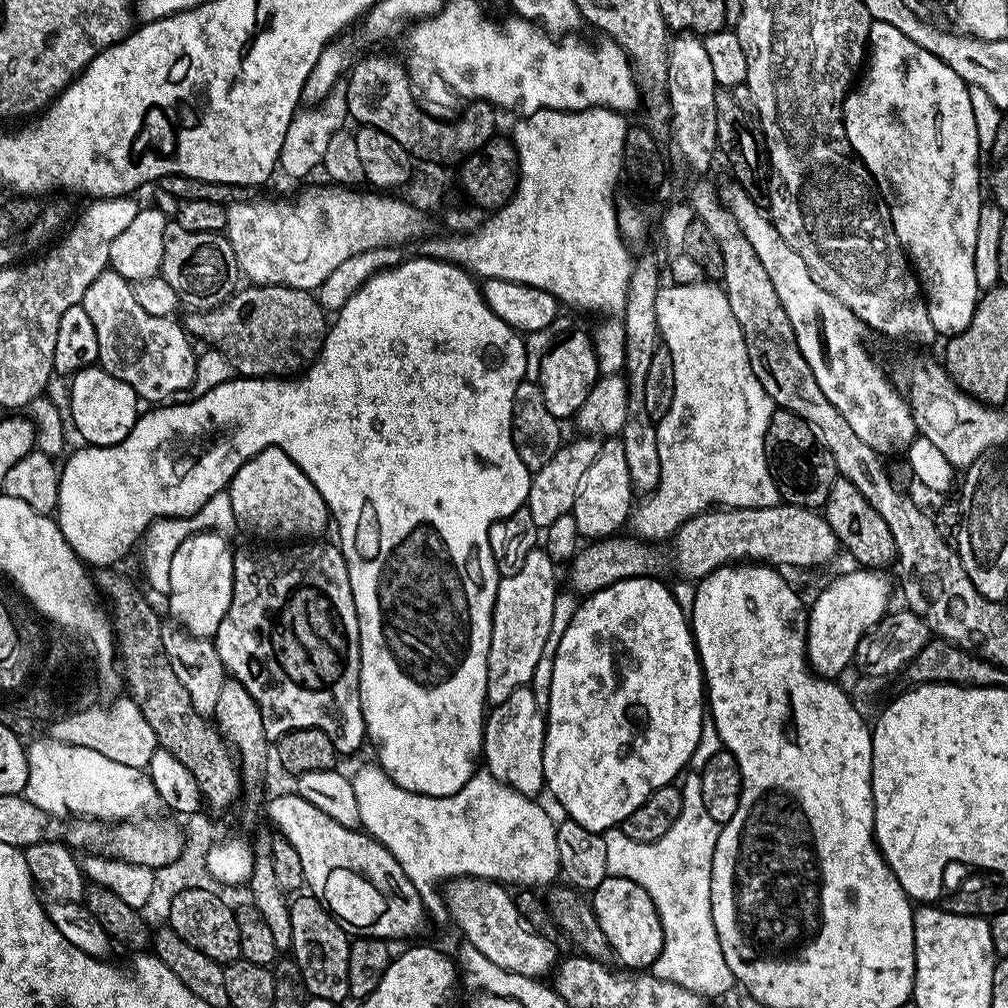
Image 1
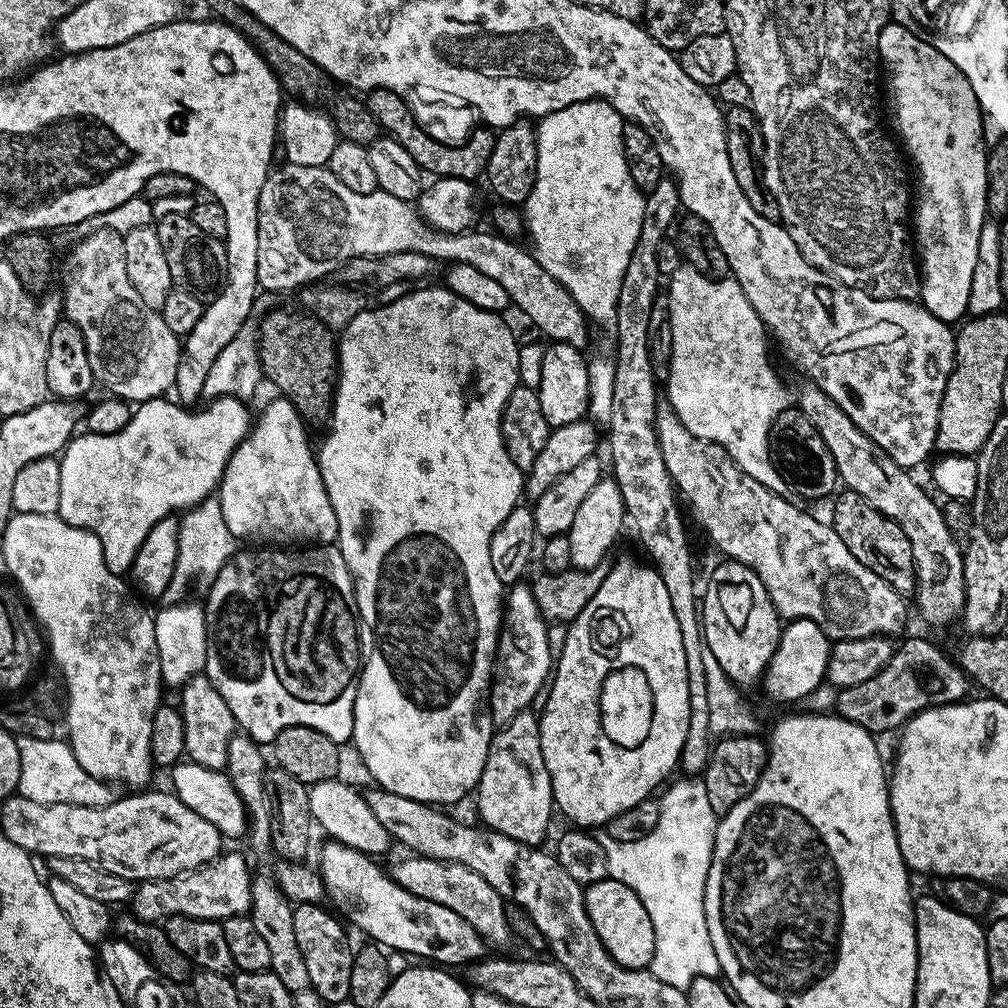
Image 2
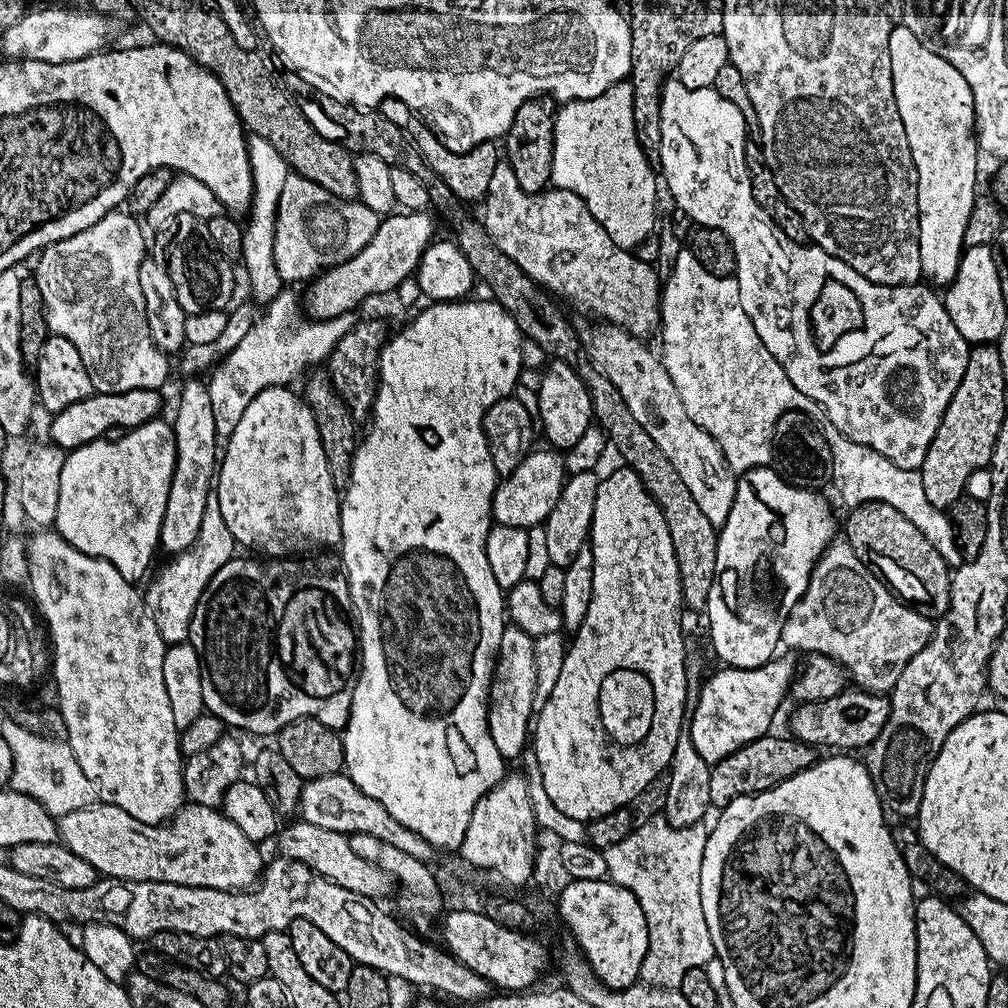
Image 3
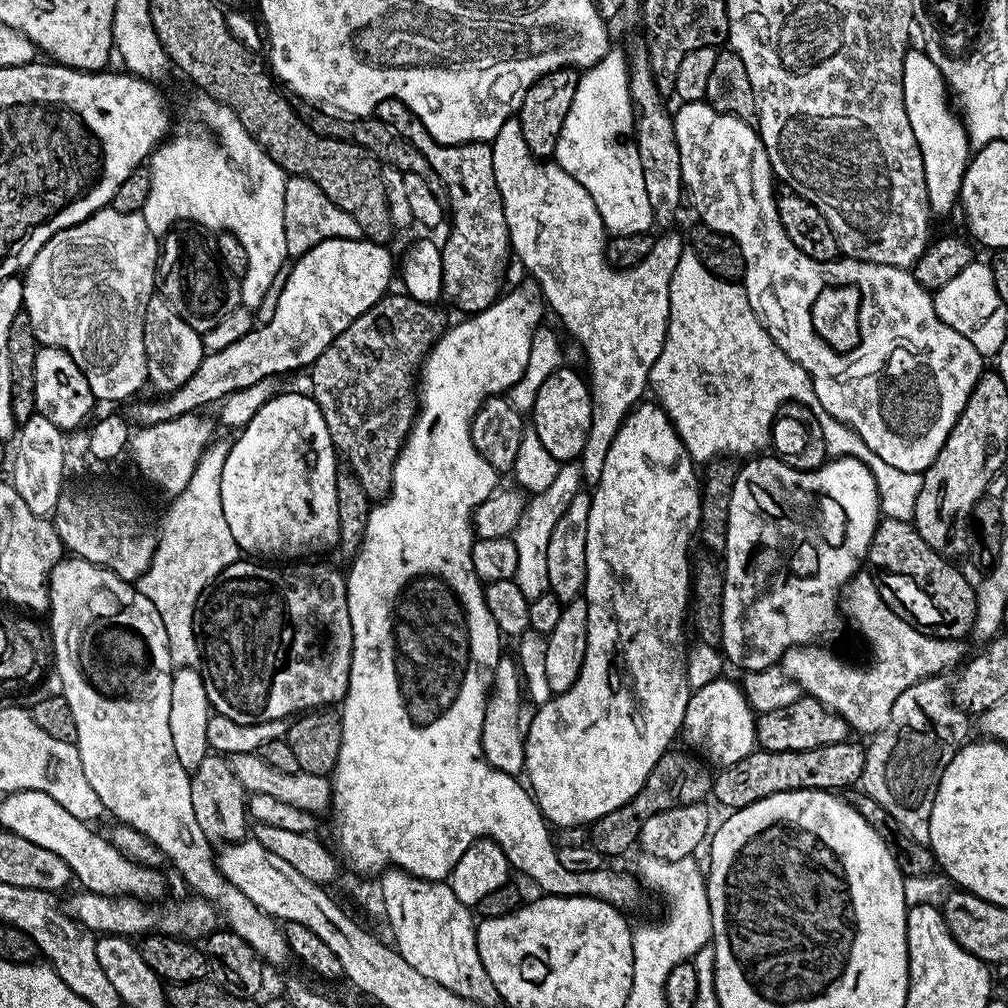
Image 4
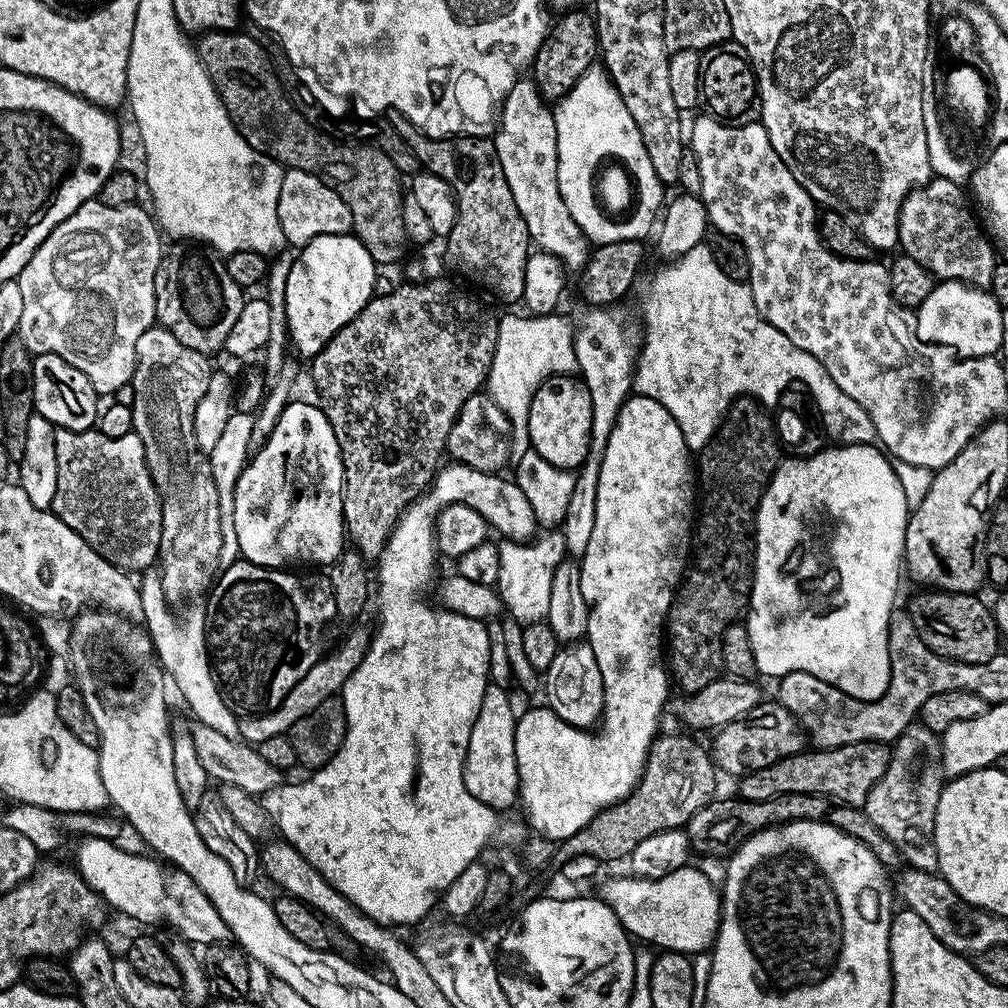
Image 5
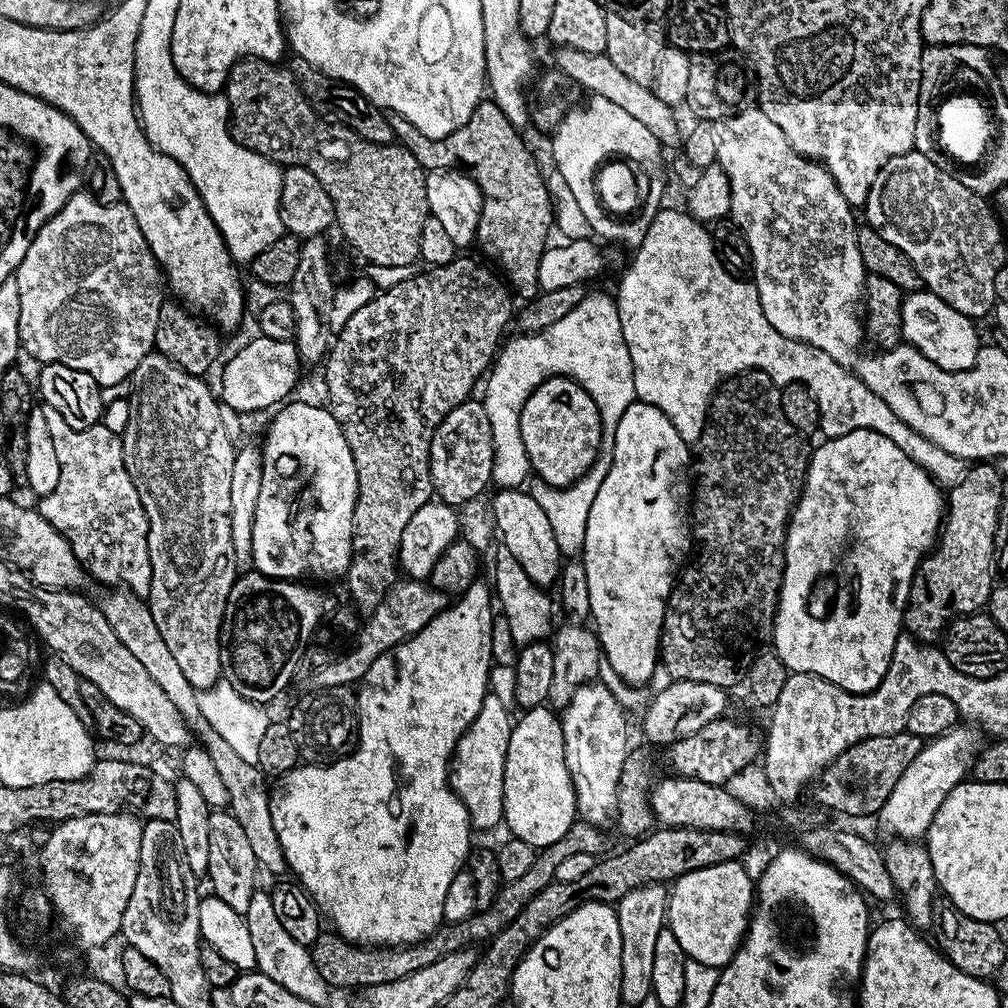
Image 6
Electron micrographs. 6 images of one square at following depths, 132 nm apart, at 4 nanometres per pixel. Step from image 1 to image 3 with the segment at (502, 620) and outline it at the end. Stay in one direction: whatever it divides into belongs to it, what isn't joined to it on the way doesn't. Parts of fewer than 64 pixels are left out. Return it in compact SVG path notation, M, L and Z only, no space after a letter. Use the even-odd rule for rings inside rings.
M505 627L500 648L496 651L496 666L492 669L492 685L488 688L488 729L498 754L505 762L519 761L530 744L530 729L534 724L532 703L535 694L535 639L526 630Z

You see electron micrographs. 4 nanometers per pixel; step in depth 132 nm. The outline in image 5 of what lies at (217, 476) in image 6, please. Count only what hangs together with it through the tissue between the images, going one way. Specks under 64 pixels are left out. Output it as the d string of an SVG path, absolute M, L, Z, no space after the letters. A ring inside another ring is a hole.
M159 326L147 328L142 338L138 338L136 369L130 381L132 431L138 434L138 438L142 438L144 461L148 463L152 481L156 483L156 488L160 492L162 538L158 553L158 575L162 590L172 598L188 596L195 588L203 586L204 579L208 575L211 577L217 571L220 564L220 551L224 545L218 490L214 486L208 456L199 448L190 446L196 438L196 423L194 422L196 407L206 394L214 371L212 362L209 357L196 350L190 350L190 346L184 346L182 342L178 342L178 338L170 334L170 330Z

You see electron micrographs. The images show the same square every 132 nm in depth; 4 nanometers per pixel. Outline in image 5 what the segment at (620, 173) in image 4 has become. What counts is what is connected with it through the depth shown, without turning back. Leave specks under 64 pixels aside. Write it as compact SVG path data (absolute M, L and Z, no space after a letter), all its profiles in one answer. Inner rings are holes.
M602 66L588 68L584 77L559 97L557 104L560 105L555 105L554 111L558 138L558 190L562 194L562 202L566 202L566 210L570 210L570 218L578 222L593 245L644 240L652 223L653 228L657 223L658 213L666 200L666 188L660 183L658 174L654 174L654 165L650 162L650 154L646 154L642 134L638 134L638 126L634 118L630 118L630 110L626 110L626 102L622 102L606 69ZM604 152L616 152L616 156L624 156L624 160L632 164L636 180L640 180L640 212L636 212L628 224L608 224L608 220L596 212L596 204L592 204L588 176L592 176L592 164L596 164L596 156L604 156Z

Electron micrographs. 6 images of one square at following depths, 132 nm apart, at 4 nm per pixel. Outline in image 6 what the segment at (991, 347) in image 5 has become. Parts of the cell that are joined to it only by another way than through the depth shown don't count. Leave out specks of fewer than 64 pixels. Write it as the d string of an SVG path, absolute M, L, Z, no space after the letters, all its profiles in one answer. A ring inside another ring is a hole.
M921 290L905 295L902 306L903 339L942 370L964 372L974 366L982 341L972 324L975 324L973 317L954 310L954 306L942 302L942 298L933 292Z

